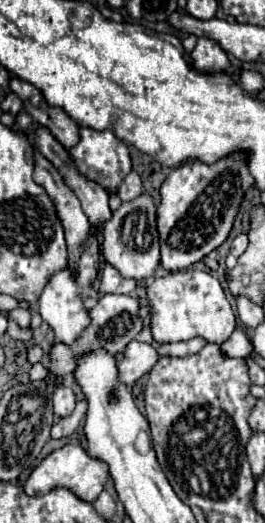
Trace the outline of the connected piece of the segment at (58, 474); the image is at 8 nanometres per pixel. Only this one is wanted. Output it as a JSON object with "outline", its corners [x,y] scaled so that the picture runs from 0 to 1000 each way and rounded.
{"outline":[[[242,851],[211,862],[196,862],[106,912],[98,927],[91,927],[91,939],[106,946],[174,946],[189,943],[196,935],[211,931],[249,931],[264,935],[294,954],[309,958],[362,958],[362,950],[385,943],[392,927],[400,927],[400,916],[408,916],[408,889],[385,881],[385,878],[355,878],[325,866],[325,859],[309,851]]]}

